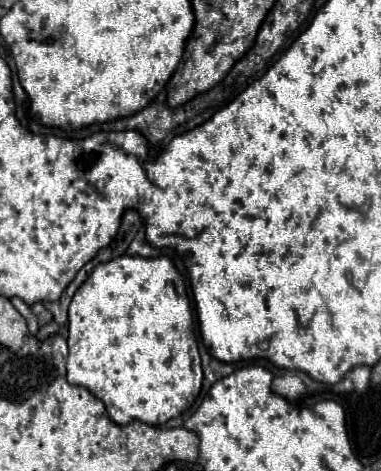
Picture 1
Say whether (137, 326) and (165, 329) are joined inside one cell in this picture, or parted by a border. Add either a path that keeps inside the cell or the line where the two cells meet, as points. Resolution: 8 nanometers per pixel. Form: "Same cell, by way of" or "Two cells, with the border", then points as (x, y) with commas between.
Same cell, by way of (160, 321)

